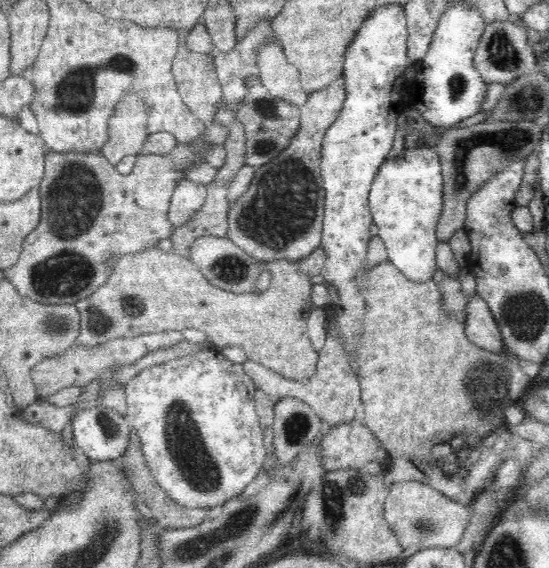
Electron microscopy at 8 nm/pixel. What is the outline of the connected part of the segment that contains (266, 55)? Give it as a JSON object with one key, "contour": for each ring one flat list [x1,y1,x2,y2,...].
{"contour":[[273,40,259,50,259,79,271,96,281,98,293,106,305,105,309,94,303,90,300,74,297,68,289,63,282,45]]}

